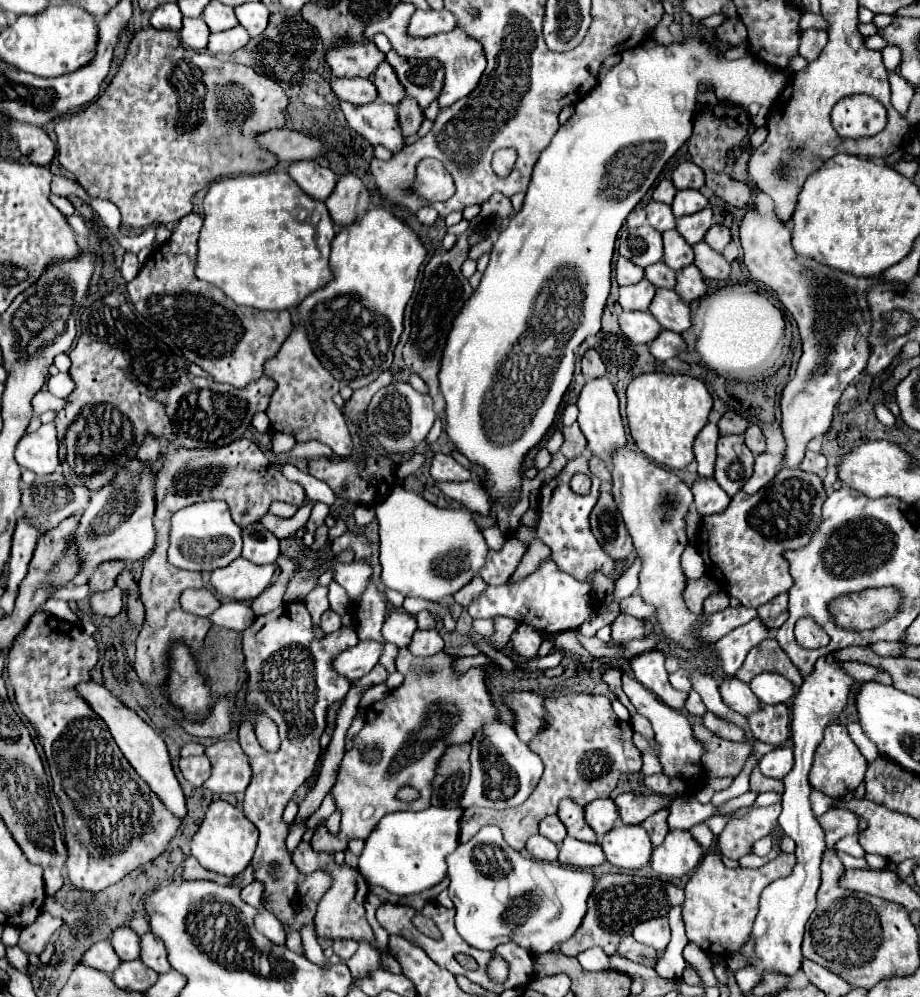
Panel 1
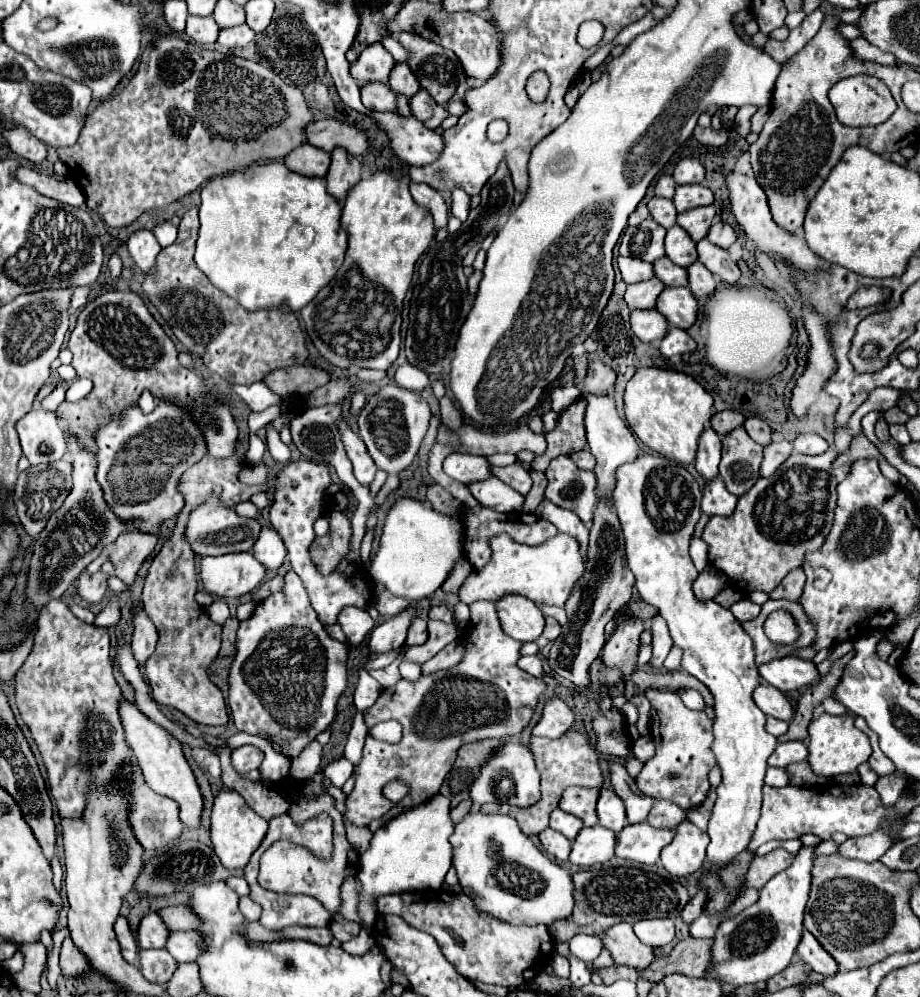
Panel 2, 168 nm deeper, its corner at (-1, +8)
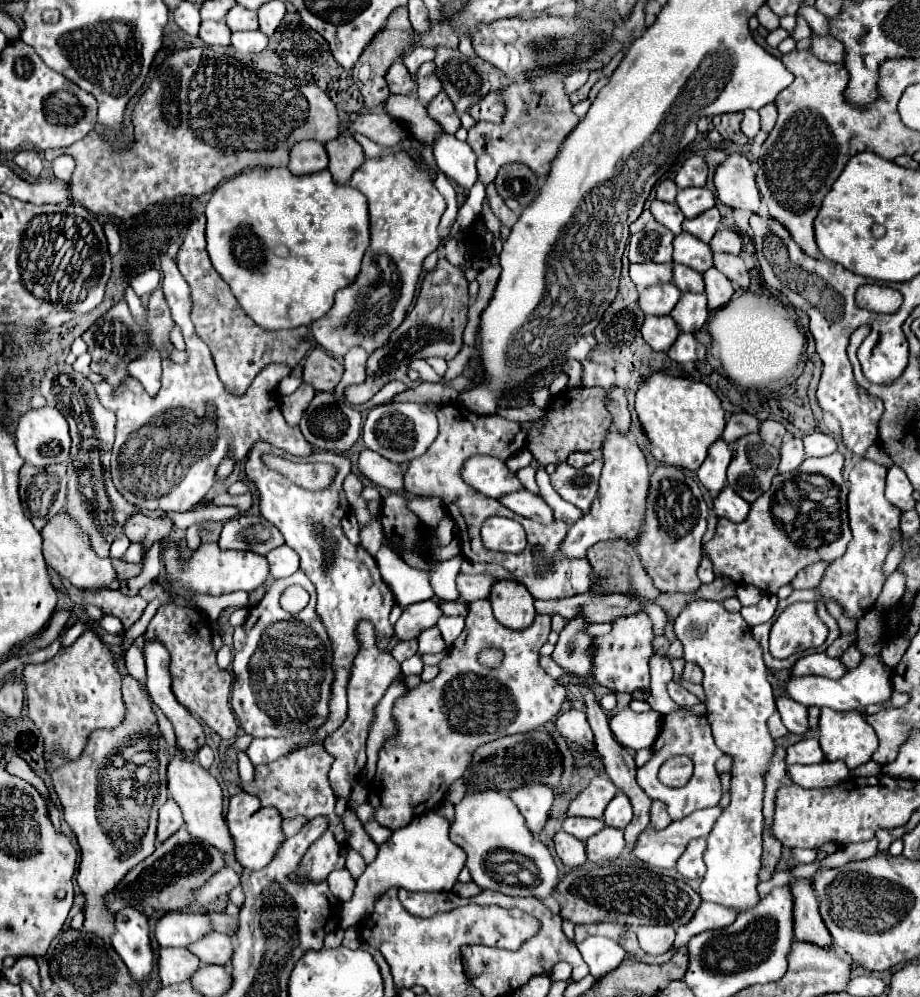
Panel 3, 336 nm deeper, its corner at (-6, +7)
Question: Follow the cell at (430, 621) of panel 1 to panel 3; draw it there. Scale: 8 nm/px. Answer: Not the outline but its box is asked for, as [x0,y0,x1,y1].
[440,601,468,615]

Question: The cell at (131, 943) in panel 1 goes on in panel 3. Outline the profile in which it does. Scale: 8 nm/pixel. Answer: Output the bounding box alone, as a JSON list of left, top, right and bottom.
[156,913,212,947]

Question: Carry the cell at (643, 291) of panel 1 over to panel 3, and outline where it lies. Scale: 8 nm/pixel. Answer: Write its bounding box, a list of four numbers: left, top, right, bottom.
[640,283,682,315]

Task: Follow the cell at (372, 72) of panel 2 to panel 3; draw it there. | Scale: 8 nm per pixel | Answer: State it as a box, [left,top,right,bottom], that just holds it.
[386,61,416,95]

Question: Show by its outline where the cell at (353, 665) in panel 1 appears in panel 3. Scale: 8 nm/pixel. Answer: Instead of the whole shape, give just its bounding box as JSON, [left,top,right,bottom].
[394,601,442,641]

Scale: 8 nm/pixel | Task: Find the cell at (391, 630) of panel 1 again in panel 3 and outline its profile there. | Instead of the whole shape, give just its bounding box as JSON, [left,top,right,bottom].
[418,627,446,655]

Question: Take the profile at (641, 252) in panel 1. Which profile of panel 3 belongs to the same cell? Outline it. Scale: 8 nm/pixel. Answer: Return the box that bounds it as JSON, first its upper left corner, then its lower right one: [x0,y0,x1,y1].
[628,219,674,263]

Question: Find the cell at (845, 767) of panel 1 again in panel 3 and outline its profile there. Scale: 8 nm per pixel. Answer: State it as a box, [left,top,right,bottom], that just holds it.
[820,709,878,769]

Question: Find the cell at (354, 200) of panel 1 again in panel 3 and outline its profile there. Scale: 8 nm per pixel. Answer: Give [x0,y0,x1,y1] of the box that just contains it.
[324,133,364,185]

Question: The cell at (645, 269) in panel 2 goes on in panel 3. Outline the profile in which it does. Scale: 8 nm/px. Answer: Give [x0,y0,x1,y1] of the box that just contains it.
[630,263,672,289]

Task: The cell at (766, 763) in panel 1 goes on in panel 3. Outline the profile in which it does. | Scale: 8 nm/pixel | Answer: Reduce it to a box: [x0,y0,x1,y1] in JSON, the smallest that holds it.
[786,737,824,765]

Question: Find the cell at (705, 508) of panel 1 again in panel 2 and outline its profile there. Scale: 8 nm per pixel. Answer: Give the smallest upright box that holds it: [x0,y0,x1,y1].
[701,476,737,516]

